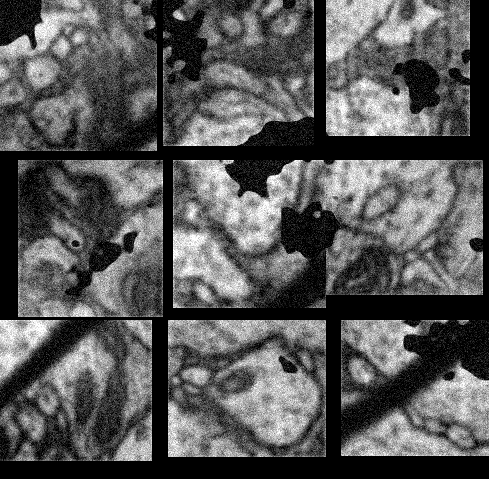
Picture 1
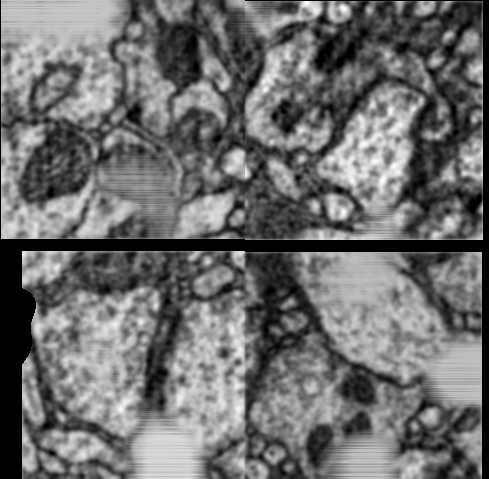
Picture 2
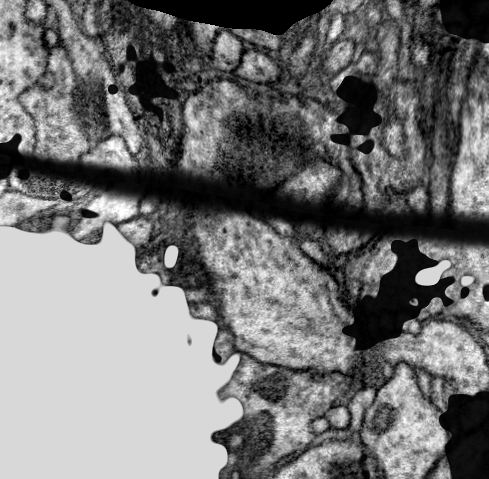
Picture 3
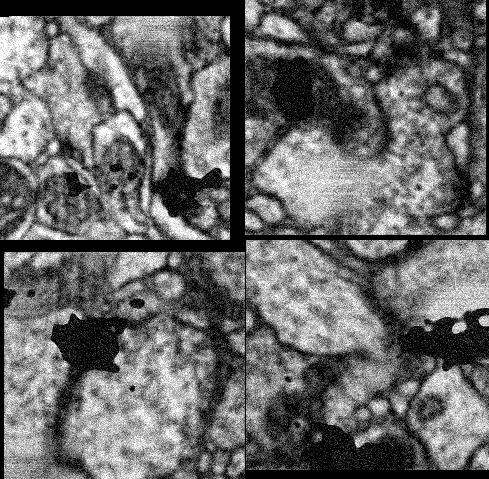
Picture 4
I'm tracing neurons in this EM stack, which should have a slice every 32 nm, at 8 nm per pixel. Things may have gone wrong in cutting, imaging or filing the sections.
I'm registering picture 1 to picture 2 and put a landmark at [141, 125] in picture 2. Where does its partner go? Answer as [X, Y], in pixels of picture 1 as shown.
[441, 261]

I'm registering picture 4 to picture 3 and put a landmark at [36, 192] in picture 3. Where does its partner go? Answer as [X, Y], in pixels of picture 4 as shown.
[62, 225]

